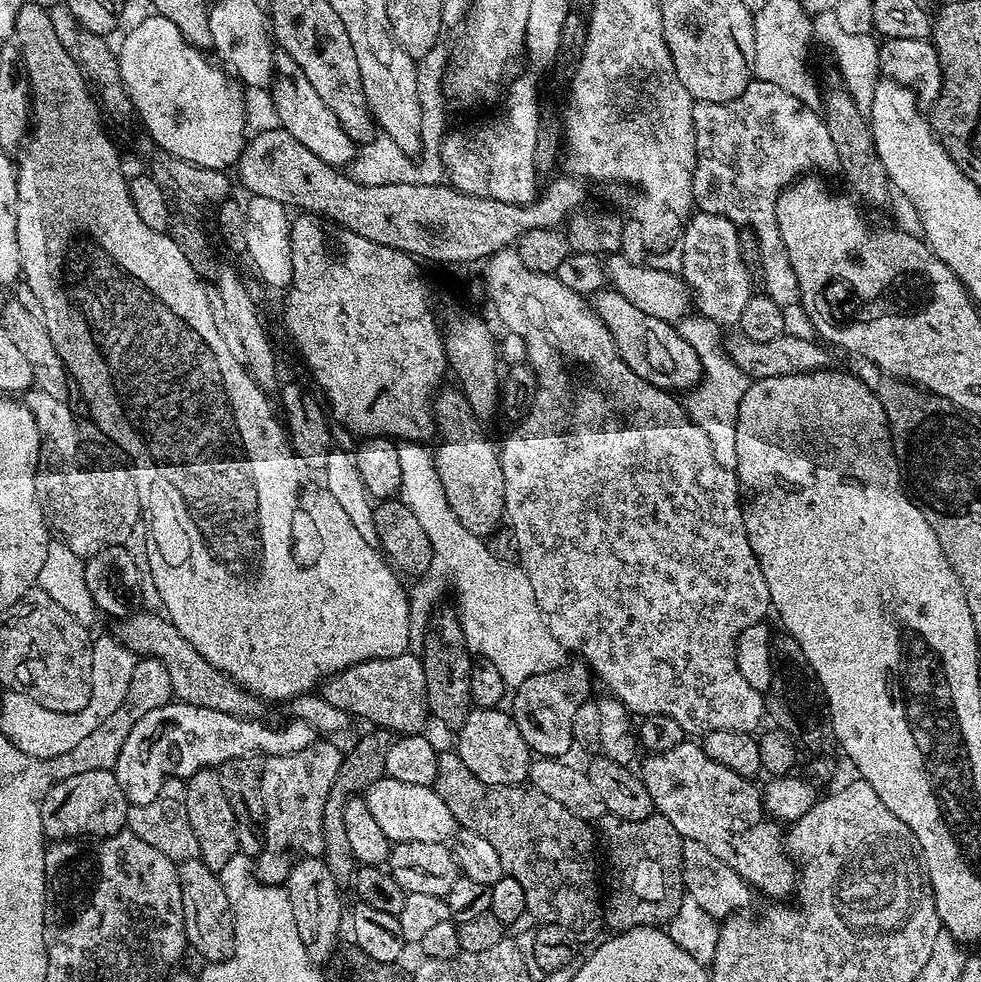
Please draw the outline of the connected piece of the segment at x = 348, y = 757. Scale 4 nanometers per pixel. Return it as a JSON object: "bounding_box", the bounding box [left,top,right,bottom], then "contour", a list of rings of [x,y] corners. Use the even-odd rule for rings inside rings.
{"bounding_box":[322,728,394,886],"contour":[[[386,728],[368,730],[364,737],[353,746],[352,749],[343,753],[343,760],[338,768],[337,777],[329,786],[329,797],[323,814],[324,822],[324,850],[322,858],[334,874],[334,882],[341,886],[351,885],[356,878],[358,862],[354,858],[354,850],[350,850],[350,837],[346,834],[346,806],[351,800],[363,797],[374,782],[384,779],[386,775],[386,750],[391,746],[394,739],[393,733]]]}

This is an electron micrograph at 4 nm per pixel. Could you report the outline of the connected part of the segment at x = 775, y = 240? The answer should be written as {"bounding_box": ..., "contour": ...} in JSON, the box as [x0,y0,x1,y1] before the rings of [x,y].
{"bounding_box":[692,78,839,309],"contour":[[[757,78],[730,102],[698,100],[692,109],[696,139],[696,165],[692,171],[695,207],[754,230],[761,250],[758,276],[764,279],[763,295],[774,298],[781,308],[791,309],[791,304],[799,301],[800,287],[778,230],[776,203],[781,192],[801,176],[813,170],[835,173],[839,169],[838,150],[834,150],[823,115],[774,83]]]}

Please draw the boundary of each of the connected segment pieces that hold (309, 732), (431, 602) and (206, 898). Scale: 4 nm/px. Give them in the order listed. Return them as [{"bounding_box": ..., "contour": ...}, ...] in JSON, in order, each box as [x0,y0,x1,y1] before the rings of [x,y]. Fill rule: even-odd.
[{"bounding_box":[114,702,318,805],"contour":[[[173,702],[158,706],[158,710],[150,710],[150,714],[138,718],[134,730],[130,730],[130,738],[122,745],[114,769],[118,786],[122,786],[129,805],[145,804],[156,797],[158,790],[162,790],[162,782],[167,780],[187,778],[203,768],[216,768],[230,758],[295,754],[318,739],[310,722],[295,718],[289,721],[271,728],[263,719],[247,720],[193,704]]]},{"bounding_box":[398,484,566,686],"contour":[[[402,484],[398,498],[410,506],[418,522],[422,522],[422,530],[426,530],[426,538],[430,538],[432,547],[430,570],[410,588],[410,641],[421,639],[429,617],[441,603],[440,595],[452,587],[456,591],[454,604],[469,651],[494,662],[509,686],[526,682],[526,678],[534,678],[534,674],[552,672],[565,663],[566,649],[554,634],[550,634],[550,626],[546,626],[546,618],[534,598],[530,578],[526,578],[523,568],[499,560],[484,545],[487,543],[481,537],[470,534],[470,530],[454,518],[445,493],[440,496],[440,504],[436,504],[436,496],[424,496],[420,488],[408,488],[408,484]]]},{"bounding_box":[178,858,234,964],"contour":[[[199,858],[195,860],[182,860],[178,864],[178,882],[182,886],[182,910],[184,911],[184,929],[188,935],[188,943],[190,945],[191,951],[196,951],[198,955],[204,959],[204,962],[208,964],[217,964],[222,962],[226,958],[230,958],[234,954],[234,914],[232,913],[232,907],[230,906],[230,898],[226,898],[226,890],[222,886],[219,875],[214,870],[210,870],[210,866],[206,866]]]}]

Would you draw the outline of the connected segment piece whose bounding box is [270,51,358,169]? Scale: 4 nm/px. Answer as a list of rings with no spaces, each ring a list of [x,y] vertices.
[[[277,51],[272,58],[272,67],[274,75],[270,93],[272,92],[272,108],[276,111],[277,118],[280,119],[277,120],[279,127],[294,134],[294,138],[298,138],[298,142],[302,142],[306,150],[318,154],[318,158],[322,158],[322,162],[326,162],[330,167],[343,169],[351,165],[356,158],[357,145],[346,134],[346,130],[342,130],[330,106],[326,106],[326,102],[318,98],[318,93],[314,91],[314,86],[310,86],[306,74],[302,74],[302,66],[298,66],[298,62],[290,58],[290,54]]]

